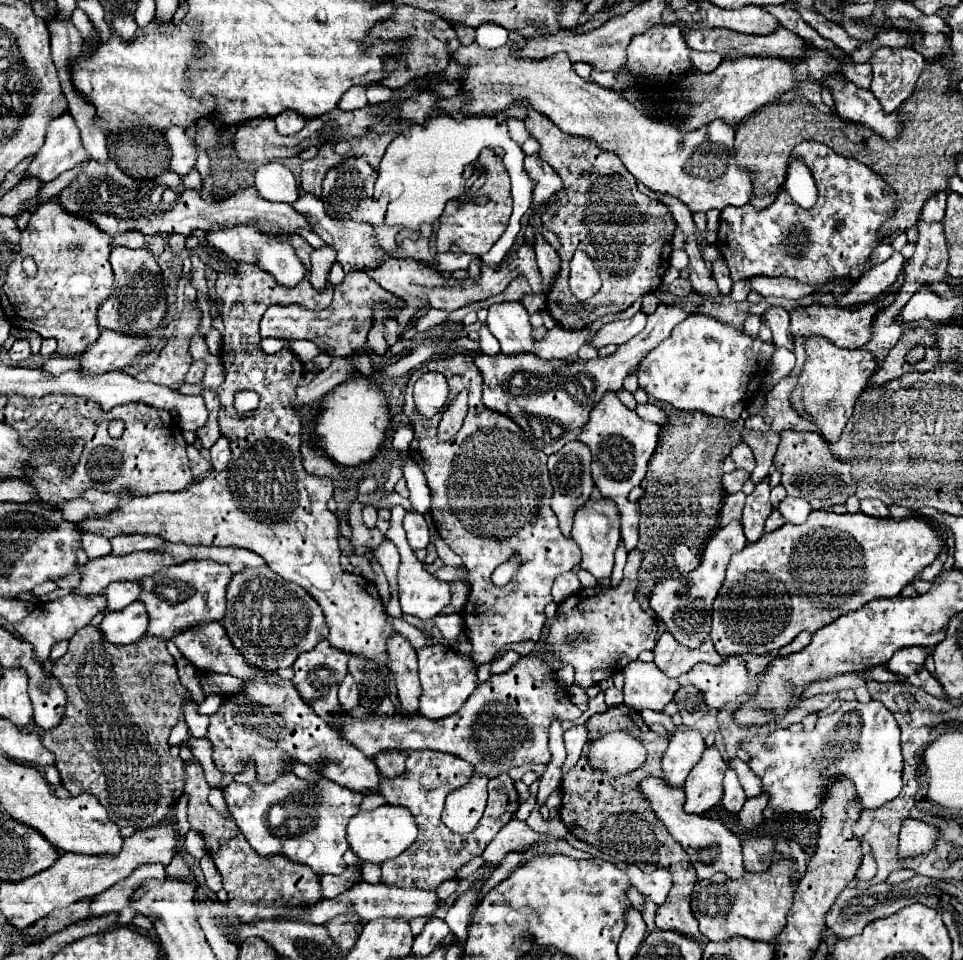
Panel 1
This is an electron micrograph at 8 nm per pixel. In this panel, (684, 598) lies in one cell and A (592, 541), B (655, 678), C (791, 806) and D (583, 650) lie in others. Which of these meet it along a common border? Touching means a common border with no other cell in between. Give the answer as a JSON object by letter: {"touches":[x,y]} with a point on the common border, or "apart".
{"A":"apart","B":"apart","C":"apart","D":{"touches":[655,616]}}

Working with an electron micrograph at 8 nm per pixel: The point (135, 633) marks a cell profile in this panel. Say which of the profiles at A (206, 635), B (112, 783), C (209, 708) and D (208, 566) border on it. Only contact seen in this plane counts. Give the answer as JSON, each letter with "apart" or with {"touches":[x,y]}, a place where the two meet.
{"A":"apart","B":{"touches":[115,643]},"C":"apart","D":{"touches":[147,615]}}

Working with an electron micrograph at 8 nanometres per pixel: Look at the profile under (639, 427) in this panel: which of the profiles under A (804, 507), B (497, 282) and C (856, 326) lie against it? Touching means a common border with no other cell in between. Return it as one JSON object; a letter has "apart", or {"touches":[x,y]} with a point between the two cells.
{"A":"apart","B":"apart","C":"apart"}

